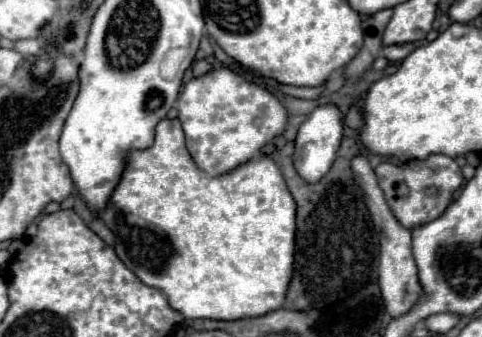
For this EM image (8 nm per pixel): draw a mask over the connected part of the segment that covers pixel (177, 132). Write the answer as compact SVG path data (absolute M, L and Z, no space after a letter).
M161 120L155 130L155 142L147 150L131 150L127 154L127 164L121 174L119 184L115 186L109 206L101 210L101 218L105 226L115 234L115 254L119 260L137 274L137 278L153 288L159 288L165 292L171 308L181 312L185 318L195 320L195 318L209 318L209 320L239 320L239 318L253 318L253 316L263 316L267 312L273 312L281 308L285 300L285 288L289 284L289 276L293 274L293 228L295 228L295 204L293 196L287 190L287 184L277 168L277 164L269 156L259 156L253 158L249 164L243 164L235 168L233 172L217 178L209 178L203 170L197 168L193 158L189 156L185 148L185 136L181 130L179 120Z

